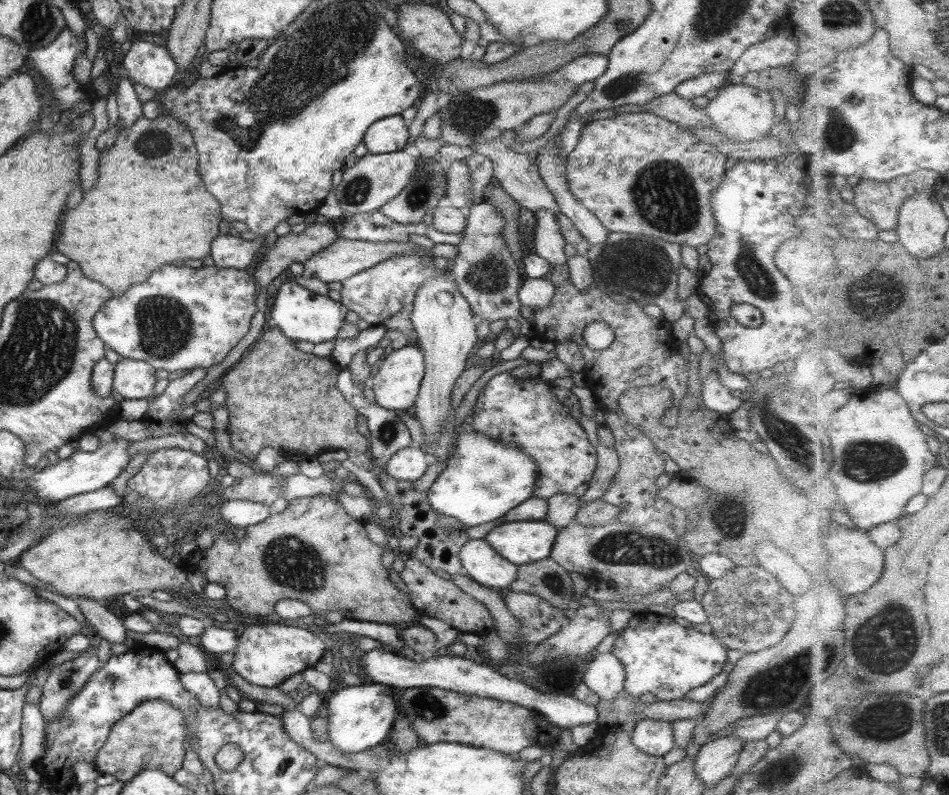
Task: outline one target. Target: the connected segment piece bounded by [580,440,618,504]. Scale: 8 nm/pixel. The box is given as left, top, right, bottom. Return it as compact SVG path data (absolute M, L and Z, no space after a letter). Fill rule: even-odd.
M600 440L598 441L598 445L594 448L597 461L595 461L591 484L580 497L580 504L601 499L618 469L618 459L614 447L607 448Z

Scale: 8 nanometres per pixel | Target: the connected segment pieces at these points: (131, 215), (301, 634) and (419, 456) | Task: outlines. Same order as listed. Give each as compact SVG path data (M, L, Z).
M159 115L154 119L141 116L131 126L121 128L112 147L105 149L97 161L97 180L83 192L81 202L67 210L55 238L55 250L77 262L83 276L103 284L111 297L118 297L137 282L143 282L157 266L181 256L201 260L209 255L209 242L219 233L219 204L209 196L199 178L197 153L191 133L174 116Z
M294 623L253 626L238 637L237 646L232 650L233 662L229 665L245 682L263 688L277 687L293 674L301 673L322 657L326 649L323 636L314 629L303 629Z
M412 445L397 450L387 460L385 470L395 480L407 480L407 482L413 483L423 476L427 466L431 465L432 462L435 461L430 455L421 452L419 446Z

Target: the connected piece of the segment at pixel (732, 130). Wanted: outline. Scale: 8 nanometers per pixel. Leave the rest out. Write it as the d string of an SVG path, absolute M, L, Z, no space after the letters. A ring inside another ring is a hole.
M726 84L717 90L716 95L709 100L704 108L712 126L717 132L724 134L735 142L749 142L757 136L765 134L776 121L773 115L773 102L767 90L762 91L750 85Z

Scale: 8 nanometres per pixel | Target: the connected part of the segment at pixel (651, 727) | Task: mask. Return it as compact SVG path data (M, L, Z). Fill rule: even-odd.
M661 720L637 721L630 741L645 754L662 757L674 747L673 727Z

